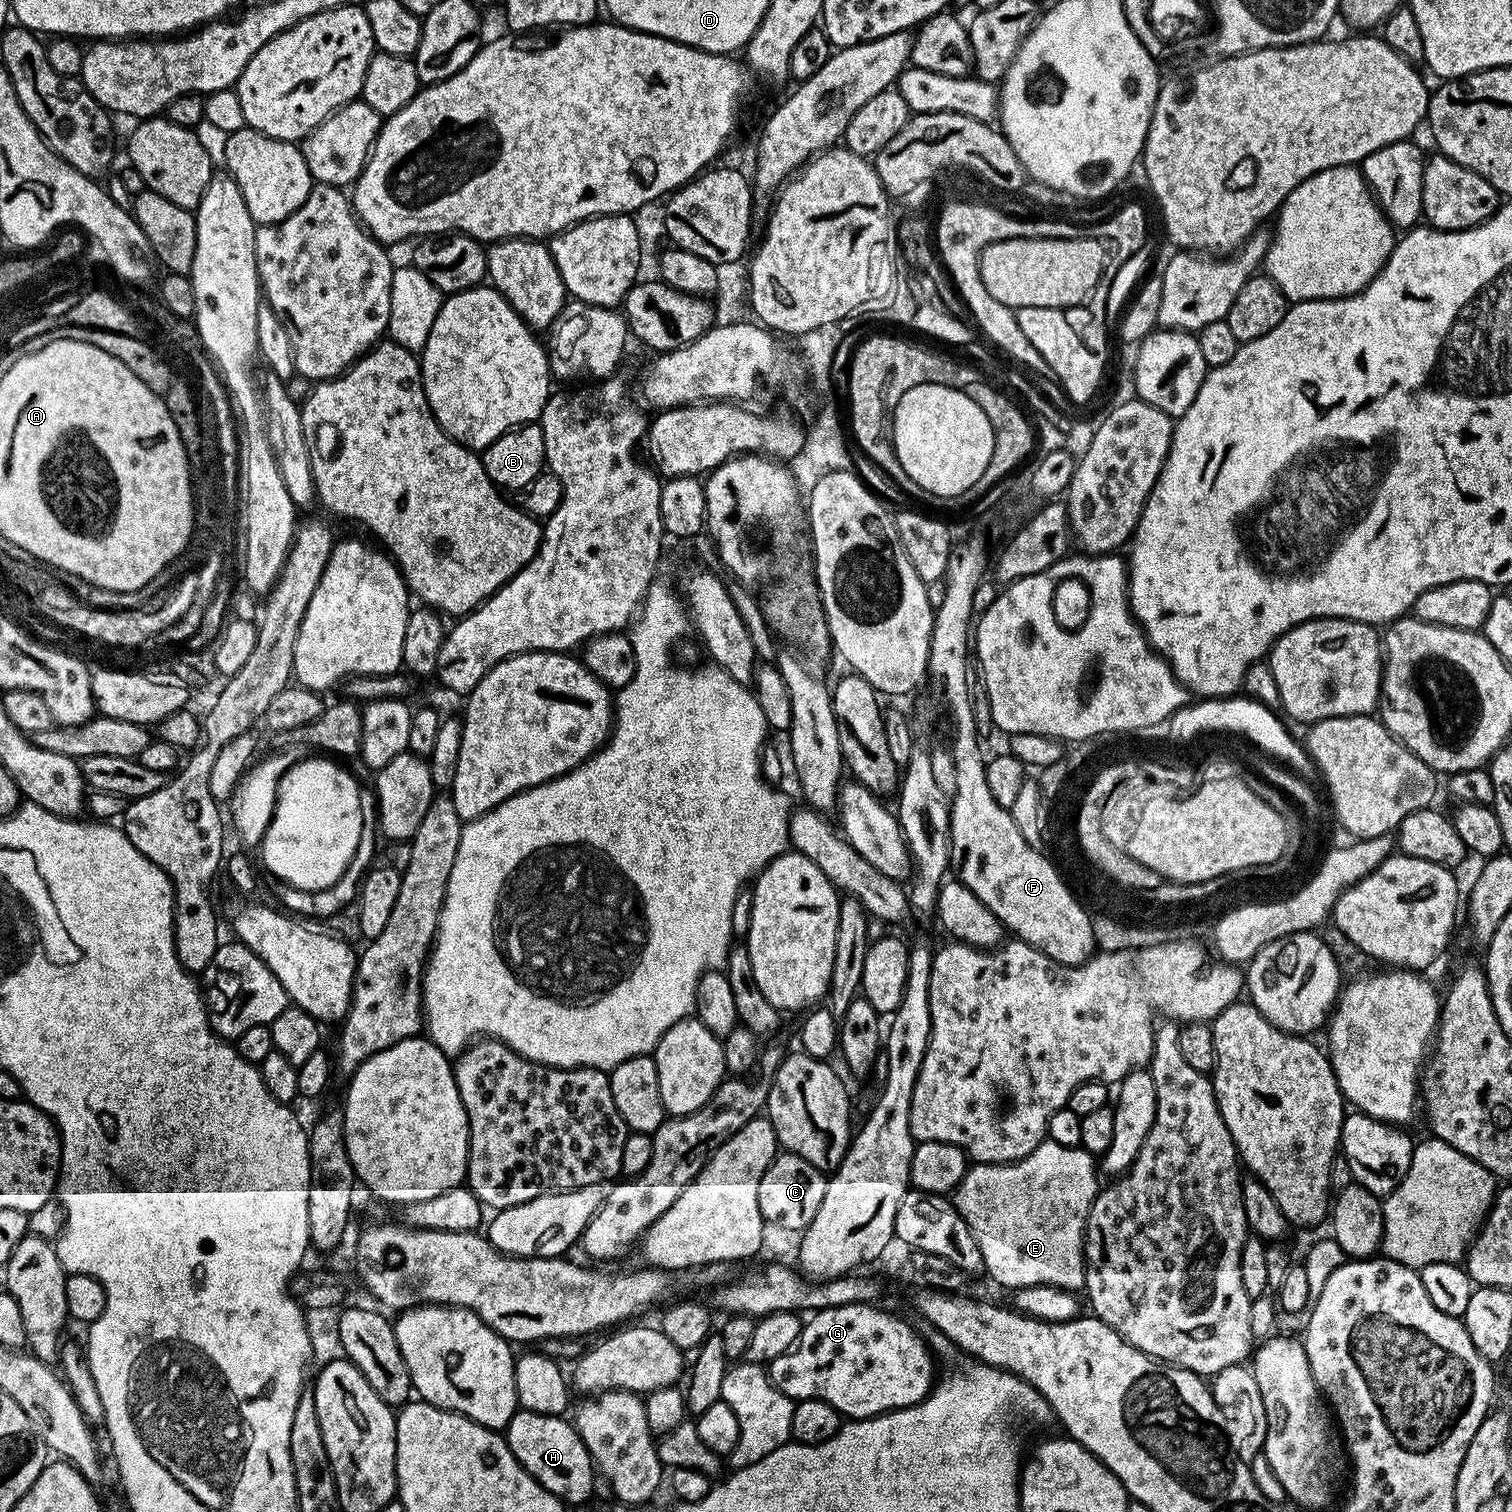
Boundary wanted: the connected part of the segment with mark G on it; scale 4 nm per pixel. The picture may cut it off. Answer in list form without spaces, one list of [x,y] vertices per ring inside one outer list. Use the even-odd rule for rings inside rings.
[[[856,1303],[824,1308],[811,1318],[813,1320],[809,1324],[807,1321],[801,1327],[796,1347],[767,1365],[772,1385],[782,1390],[782,1394],[789,1396],[793,1402],[824,1400],[837,1408],[841,1417],[868,1420],[872,1416],[883,1416],[886,1412],[897,1412],[899,1408],[920,1404],[932,1391],[933,1353],[925,1340],[906,1323],[903,1315],[871,1303]]]

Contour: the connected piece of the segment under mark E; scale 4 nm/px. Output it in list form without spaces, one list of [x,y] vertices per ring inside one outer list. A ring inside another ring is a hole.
[[[1045,1138],[1038,1147],[1028,1156],[1020,1160],[1013,1160],[1010,1164],[977,1164],[973,1163],[969,1167],[968,1173],[964,1175],[964,1180],[959,1184],[954,1193],[954,1203],[958,1214],[970,1226],[974,1238],[978,1242],[978,1250],[982,1250],[984,1259],[983,1271],[992,1275],[992,1280],[996,1284],[1001,1284],[1009,1290],[1017,1290],[1026,1287],[1036,1287],[1039,1284],[1049,1284],[1056,1288],[1069,1290],[1080,1290],[1084,1286],[1084,1227],[1090,1206],[1096,1200],[1098,1183],[1096,1184],[1096,1168],[1098,1172],[1097,1161],[1090,1155],[1086,1149],[1070,1146],[1058,1146],[1058,1142]]]

